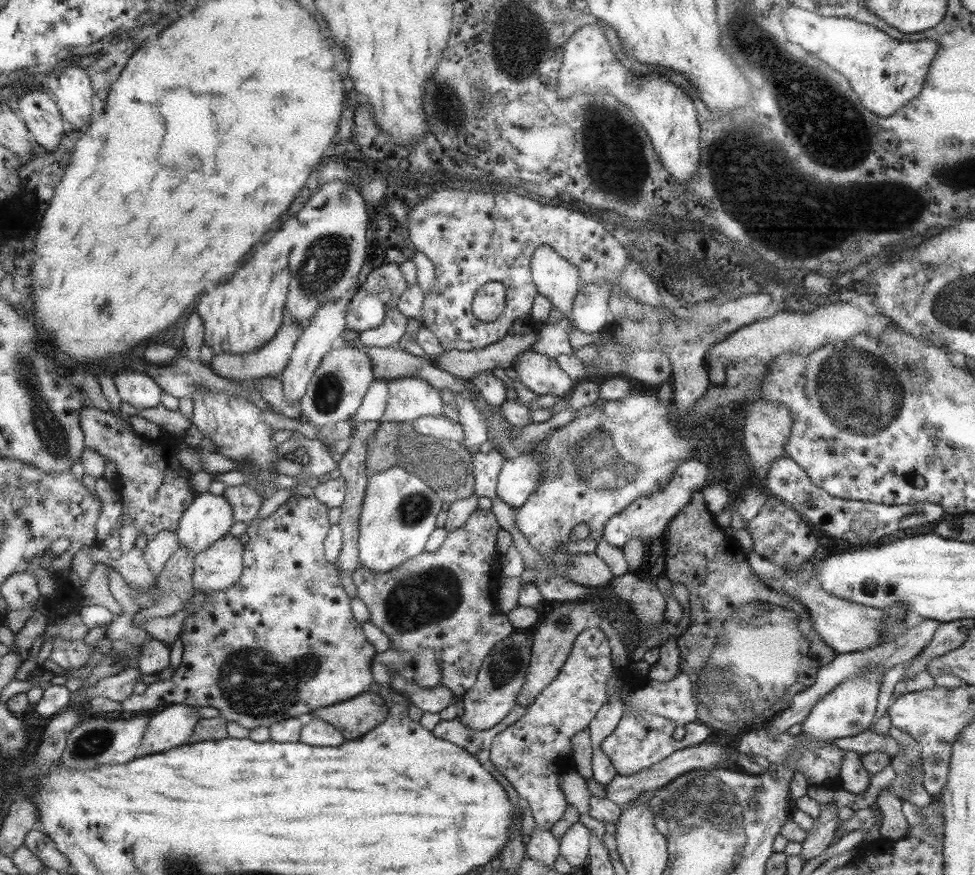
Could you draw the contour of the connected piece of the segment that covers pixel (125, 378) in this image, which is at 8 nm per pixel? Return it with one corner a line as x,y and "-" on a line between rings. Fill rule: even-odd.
126,371
117,374
117,385
124,402
137,409
154,408
160,402
159,383
146,373

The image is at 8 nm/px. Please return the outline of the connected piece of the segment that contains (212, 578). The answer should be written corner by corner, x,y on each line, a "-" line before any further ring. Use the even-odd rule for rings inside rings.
226,536
195,557
193,583
196,592
224,590
240,581
244,550
236,537

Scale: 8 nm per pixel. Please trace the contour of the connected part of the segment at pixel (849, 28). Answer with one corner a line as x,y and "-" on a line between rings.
802,6
782,9
781,22
792,44
802,46
847,77
864,106
878,116
892,116
922,92
939,49
937,40
896,40
875,26
851,18
820,16

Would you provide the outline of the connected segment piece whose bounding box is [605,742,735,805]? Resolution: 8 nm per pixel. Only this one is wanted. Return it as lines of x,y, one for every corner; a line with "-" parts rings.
700,743
691,747
681,748
674,754
667,756
660,763
656,763
652,767
648,767
644,771
635,772
634,775
616,775
605,786
605,797
614,802
614,804
628,804
632,800
638,798
644,792
654,792
664,785
672,782
681,774
690,772
696,769
706,769
716,767
718,764
723,764
728,768
734,768
735,760
730,757
730,749
724,748
722,745
712,745
712,743

